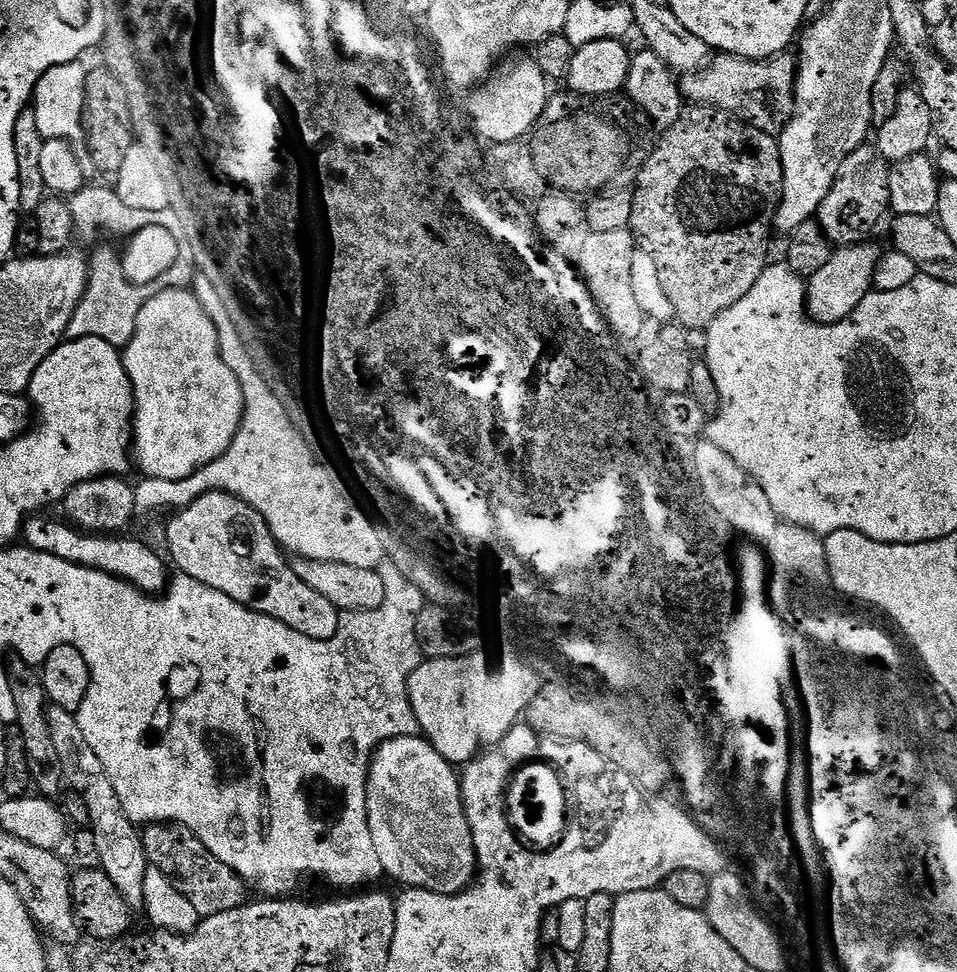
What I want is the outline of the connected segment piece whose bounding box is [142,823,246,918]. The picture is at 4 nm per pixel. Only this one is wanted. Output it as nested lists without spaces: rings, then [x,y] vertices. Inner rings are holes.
[[[169,823],[149,824],[143,829],[142,839],[149,865],[170,880],[174,890],[178,890],[178,894],[182,894],[182,898],[186,898],[190,906],[198,910],[200,917],[222,914],[226,910],[241,908],[246,903],[245,881],[230,870],[230,866],[218,862],[218,858],[209,854],[188,828]]]

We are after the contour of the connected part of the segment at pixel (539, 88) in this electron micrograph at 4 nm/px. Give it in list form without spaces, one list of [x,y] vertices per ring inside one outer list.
[[[531,55],[515,56],[501,60],[492,75],[471,93],[473,96],[467,101],[474,120],[480,120],[481,130],[487,132],[487,140],[523,141],[541,123],[550,95],[550,80]]]

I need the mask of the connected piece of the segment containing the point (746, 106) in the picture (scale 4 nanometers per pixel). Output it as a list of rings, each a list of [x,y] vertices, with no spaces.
[[[791,51],[781,52],[768,60],[716,54],[703,68],[679,77],[680,95],[689,105],[717,108],[730,113],[736,120],[754,125],[762,130],[762,134],[779,137],[795,107],[797,63],[797,57]]]

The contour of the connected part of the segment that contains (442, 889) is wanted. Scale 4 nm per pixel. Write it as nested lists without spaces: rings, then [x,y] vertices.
[[[409,734],[376,747],[368,770],[368,785],[364,787],[364,814],[368,817],[374,854],[385,877],[393,876],[404,884],[400,886],[421,888],[443,896],[461,892],[472,883],[477,869],[476,848],[472,845],[471,828],[461,804],[458,772],[427,740]]]

